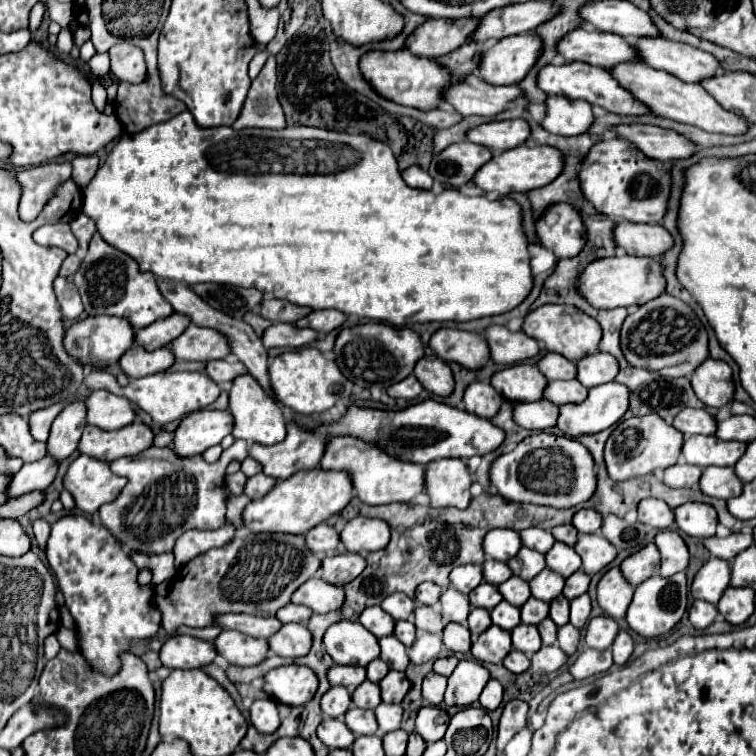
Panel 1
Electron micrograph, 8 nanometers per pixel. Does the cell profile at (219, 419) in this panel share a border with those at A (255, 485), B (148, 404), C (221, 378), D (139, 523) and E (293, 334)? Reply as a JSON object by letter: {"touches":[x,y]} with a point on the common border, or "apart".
{"A":"apart","B":{"touches":[194,411]},"C":"apart","D":{"touches":[184,456]},"E":"apart"}

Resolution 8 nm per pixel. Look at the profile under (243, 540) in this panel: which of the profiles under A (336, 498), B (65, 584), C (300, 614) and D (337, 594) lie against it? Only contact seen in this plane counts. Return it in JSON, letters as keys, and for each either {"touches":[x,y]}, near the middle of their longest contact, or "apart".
{"A":{"touches":[271,532]},"B":{"touches":[158,609]},"C":{"touches":[281,607]},"D":{"touches":[301,585]}}

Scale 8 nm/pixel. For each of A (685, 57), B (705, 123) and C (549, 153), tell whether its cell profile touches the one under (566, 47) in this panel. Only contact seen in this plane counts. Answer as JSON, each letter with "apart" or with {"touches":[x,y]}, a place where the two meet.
{"A":{"touches":[638,51]},"B":{"touches":[625,62]},"C":"apart"}

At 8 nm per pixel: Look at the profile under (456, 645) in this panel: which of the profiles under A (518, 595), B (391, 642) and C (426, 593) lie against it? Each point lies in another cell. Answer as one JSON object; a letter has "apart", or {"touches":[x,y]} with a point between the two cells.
{"A":"apart","B":"apart","C":"apart"}

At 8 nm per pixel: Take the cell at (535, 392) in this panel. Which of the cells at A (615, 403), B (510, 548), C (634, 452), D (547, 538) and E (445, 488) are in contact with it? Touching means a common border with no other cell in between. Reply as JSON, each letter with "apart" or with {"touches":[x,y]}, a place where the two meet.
{"A":"apart","B":"apart","C":"apart","D":"apart","E":"apart"}

